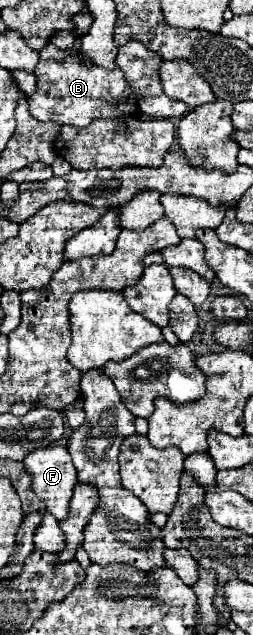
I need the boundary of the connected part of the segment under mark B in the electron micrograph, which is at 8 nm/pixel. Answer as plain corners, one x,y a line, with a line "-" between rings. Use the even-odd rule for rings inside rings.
68,56
64,62
40,60
36,66
36,92
28,98
30,114
40,122
58,122
86,128
96,118
122,118
138,112
136,98
120,68
106,70
88,66
78,56

